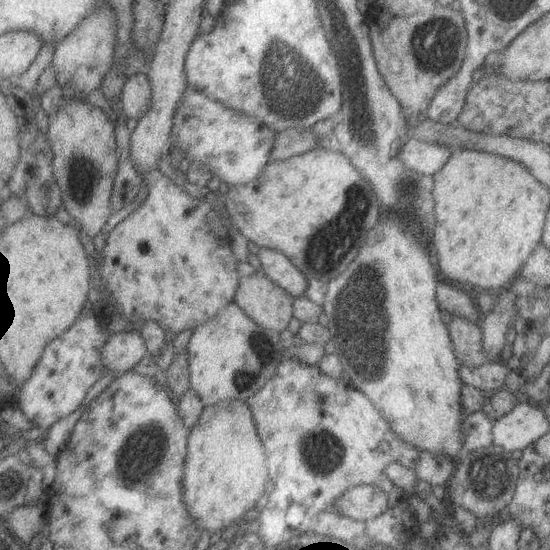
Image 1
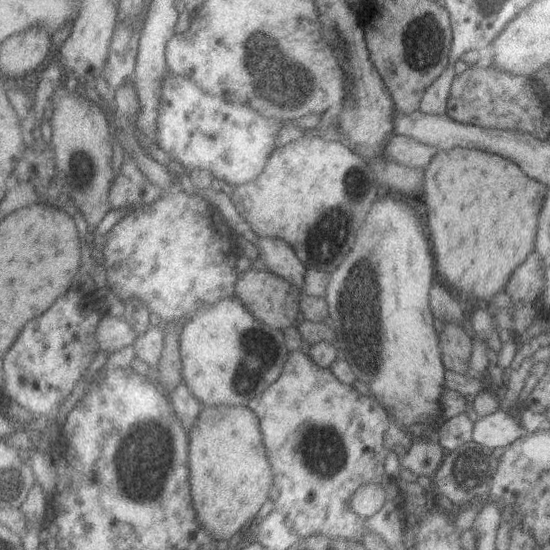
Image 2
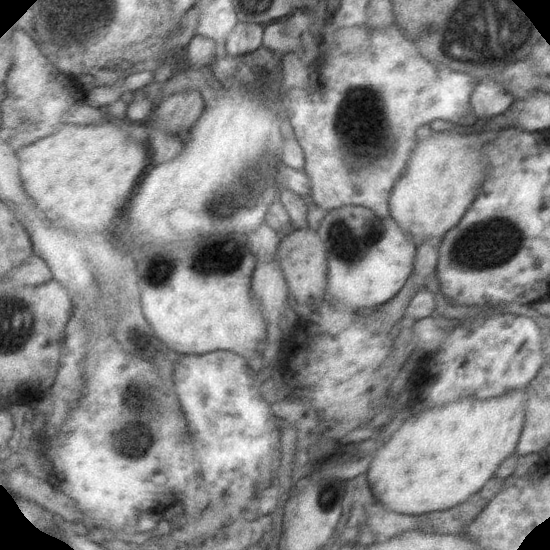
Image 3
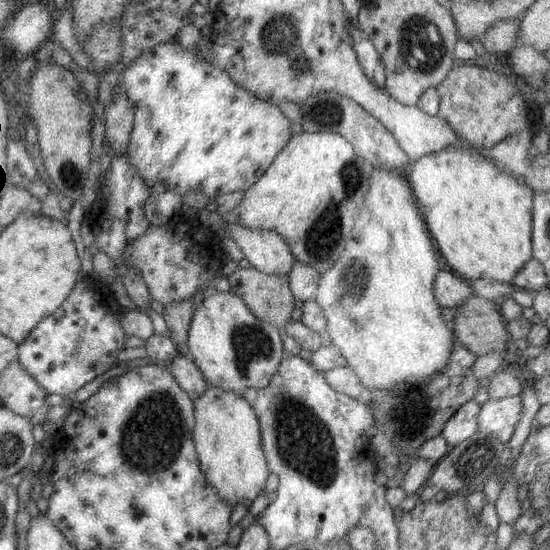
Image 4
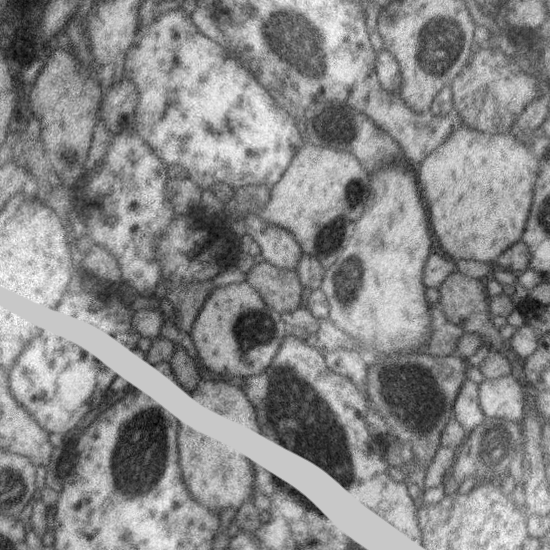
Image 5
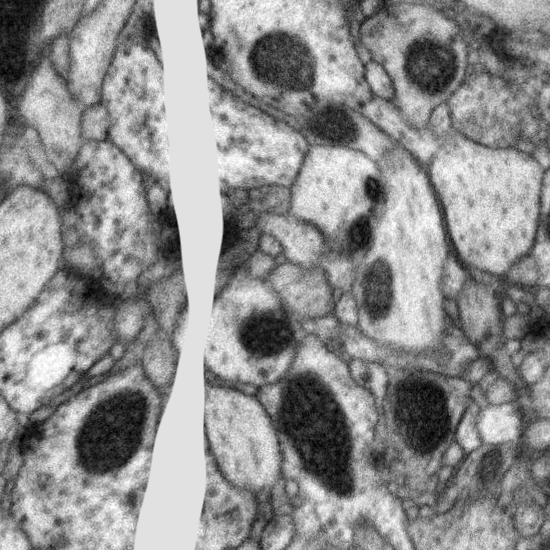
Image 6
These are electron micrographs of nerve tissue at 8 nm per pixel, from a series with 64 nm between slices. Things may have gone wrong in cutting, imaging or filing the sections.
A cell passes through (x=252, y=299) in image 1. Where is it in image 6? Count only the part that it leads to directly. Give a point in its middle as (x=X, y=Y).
(x=304, y=289)

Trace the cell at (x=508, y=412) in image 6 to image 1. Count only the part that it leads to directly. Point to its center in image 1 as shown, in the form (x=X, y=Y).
(x=512, y=432)

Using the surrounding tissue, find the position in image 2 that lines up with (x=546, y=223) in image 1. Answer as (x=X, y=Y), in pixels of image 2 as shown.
(x=545, y=225)

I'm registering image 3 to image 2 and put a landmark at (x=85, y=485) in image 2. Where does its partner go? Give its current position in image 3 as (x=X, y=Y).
(x=547, y=263)

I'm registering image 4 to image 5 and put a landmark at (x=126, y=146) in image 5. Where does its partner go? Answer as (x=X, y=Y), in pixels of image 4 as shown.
(x=116, y=167)

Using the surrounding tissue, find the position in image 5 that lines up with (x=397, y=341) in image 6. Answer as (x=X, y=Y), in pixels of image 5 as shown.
(x=370, y=327)

